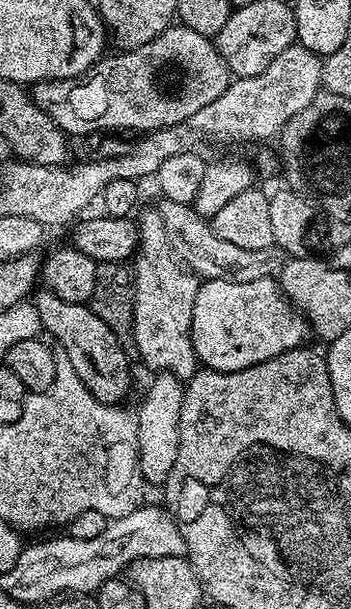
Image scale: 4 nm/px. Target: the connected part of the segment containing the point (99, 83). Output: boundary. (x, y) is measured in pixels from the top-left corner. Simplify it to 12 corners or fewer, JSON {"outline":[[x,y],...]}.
{"outline":[[169,25],[77,78],[32,87],[66,135],[188,123],[231,81]]}

